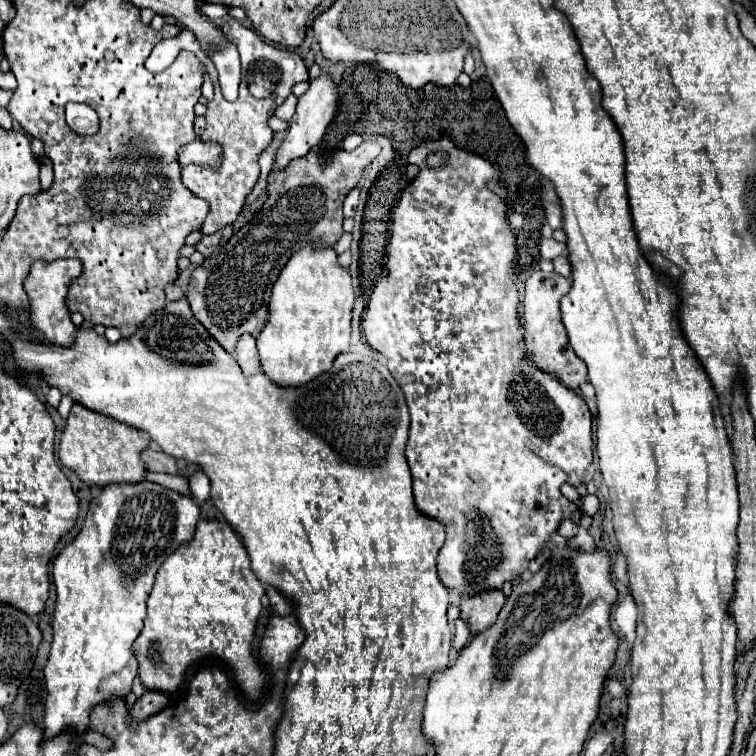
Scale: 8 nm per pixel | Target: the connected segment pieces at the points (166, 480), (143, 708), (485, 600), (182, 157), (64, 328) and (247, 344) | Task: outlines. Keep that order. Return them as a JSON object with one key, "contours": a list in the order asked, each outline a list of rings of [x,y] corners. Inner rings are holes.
{"contours":[[[[146,471],[146,479],[148,481],[154,481],[154,483],[160,483],[172,491],[178,491],[182,495],[188,495],[188,481],[186,477],[180,477],[180,475],[164,475],[164,473],[152,473],[152,471]]],[[[148,689],[140,699],[136,699],[136,703],[132,705],[130,713],[132,713],[132,717],[136,717],[136,719],[146,719],[146,717],[162,711],[168,703],[170,703],[170,697],[168,697],[166,693]]],[[[500,589],[482,591],[478,595],[464,595],[460,599],[460,617],[466,621],[472,633],[482,631],[484,627],[490,627],[496,621],[496,615],[500,613],[504,599],[506,597]]],[[[194,139],[178,149],[178,161],[182,167],[190,163],[200,165],[220,165],[220,147],[216,143],[206,143],[202,139]]],[[[58,259],[54,263],[42,263],[36,261],[30,269],[30,275],[24,281],[24,289],[30,297],[30,321],[32,325],[46,335],[46,339],[52,345],[72,347],[72,341],[76,337],[76,325],[70,321],[70,313],[66,309],[66,289],[72,279],[76,279],[82,273],[82,263],[78,259]]],[[[250,333],[240,335],[236,351],[234,351],[234,357],[238,359],[238,365],[242,367],[244,375],[254,375],[254,373],[262,371],[258,351],[256,351],[256,339]]]]}

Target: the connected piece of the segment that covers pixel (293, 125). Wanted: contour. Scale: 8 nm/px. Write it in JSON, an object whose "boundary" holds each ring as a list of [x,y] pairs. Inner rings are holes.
{"boundary":[[[322,73],[318,79],[310,81],[310,89],[308,89],[302,97],[298,97],[298,107],[296,107],[294,117],[290,119],[290,127],[288,127],[288,131],[286,131],[284,143],[282,143],[282,147],[278,149],[274,169],[286,167],[292,159],[304,157],[312,147],[318,147],[320,141],[322,141],[322,137],[324,137],[324,133],[326,133],[326,127],[330,125],[330,121],[332,121],[334,115],[336,115],[336,109],[338,109],[336,83],[334,83],[334,79],[332,79],[332,75]]]}

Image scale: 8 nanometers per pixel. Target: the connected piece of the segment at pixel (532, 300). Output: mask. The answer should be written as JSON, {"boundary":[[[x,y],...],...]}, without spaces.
{"boundary":[[[534,271],[530,279],[526,281],[526,293],[524,293],[524,311],[522,311],[522,327],[524,327],[524,339],[528,347],[528,355],[534,359],[540,369],[554,373],[564,385],[570,389],[578,389],[580,383],[588,379],[586,375],[586,365],[580,357],[574,355],[566,329],[560,321],[560,299],[570,291],[572,281],[558,275],[558,273],[544,273],[544,271]]]}

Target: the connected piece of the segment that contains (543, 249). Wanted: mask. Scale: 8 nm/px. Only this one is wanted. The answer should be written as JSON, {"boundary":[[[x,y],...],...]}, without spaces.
{"boundary":[[[542,239],[540,241],[540,255],[542,255],[542,259],[552,261],[554,257],[566,255],[566,253],[568,253],[566,243],[558,243],[556,239]]]}

